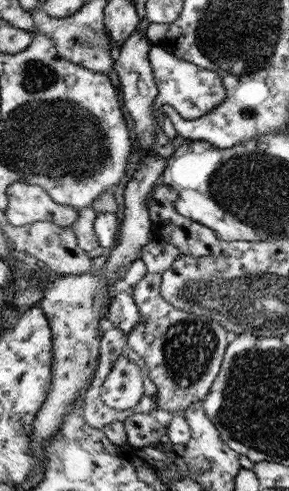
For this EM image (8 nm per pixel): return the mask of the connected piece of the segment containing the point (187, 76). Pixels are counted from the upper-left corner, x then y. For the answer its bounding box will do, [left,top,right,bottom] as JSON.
[150,44,227,119]

